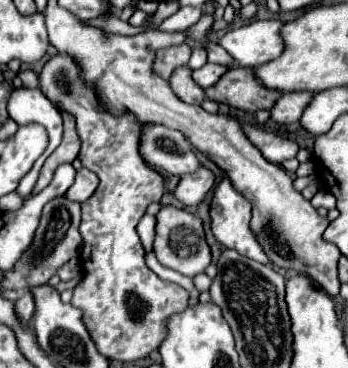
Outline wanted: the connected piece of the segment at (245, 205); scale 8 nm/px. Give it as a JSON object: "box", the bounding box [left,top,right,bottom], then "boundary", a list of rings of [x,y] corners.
{"box":[211,177,271,265],"boundary":[[[225,177],[217,185],[215,195],[213,195],[213,203],[211,203],[211,231],[213,231],[215,239],[221,245],[225,245],[227,249],[235,249],[253,261],[259,261],[263,265],[271,265],[271,259],[265,255],[265,251],[257,243],[257,237],[249,229],[249,221],[251,221],[251,203],[241,193],[237,193],[233,189],[233,185],[229,185],[229,179]]]}

